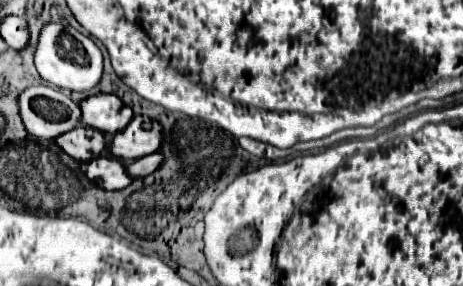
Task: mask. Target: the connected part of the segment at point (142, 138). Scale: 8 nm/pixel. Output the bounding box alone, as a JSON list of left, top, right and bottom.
[108,115,164,161]

